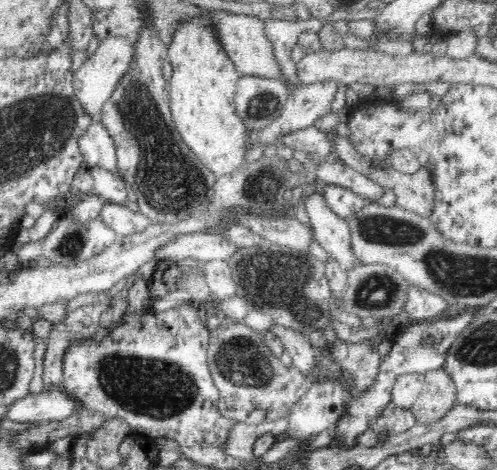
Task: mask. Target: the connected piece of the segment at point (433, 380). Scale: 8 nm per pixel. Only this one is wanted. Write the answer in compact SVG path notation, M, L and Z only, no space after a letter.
M442 366L422 376L421 387L410 409L418 424L428 425L436 423L456 404L454 379Z

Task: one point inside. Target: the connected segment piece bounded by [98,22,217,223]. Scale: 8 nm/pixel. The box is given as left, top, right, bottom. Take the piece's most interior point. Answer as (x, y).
(166, 176)

